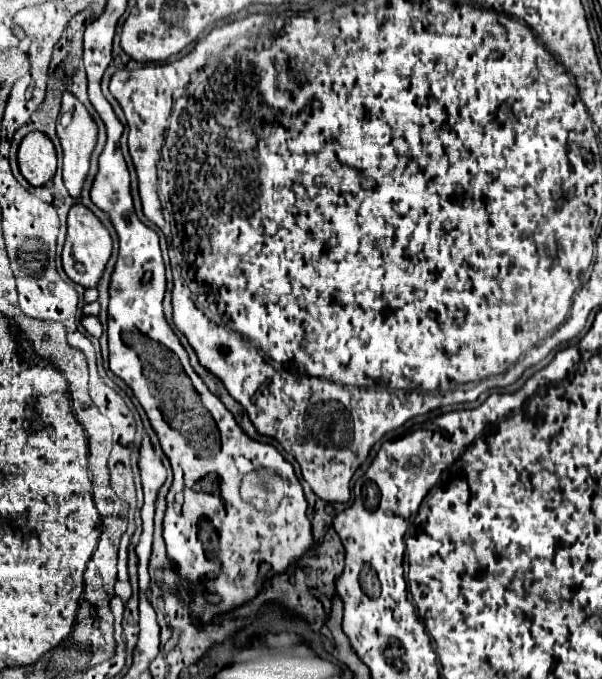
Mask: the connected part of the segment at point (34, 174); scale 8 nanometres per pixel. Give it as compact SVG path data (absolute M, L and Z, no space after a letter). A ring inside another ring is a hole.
M31 132L19 146L19 170L31 186L43 186L55 176L57 154L47 134Z

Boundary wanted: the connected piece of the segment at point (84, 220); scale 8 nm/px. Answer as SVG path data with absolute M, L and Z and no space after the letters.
M81 202L73 204L73 208L69 210L69 216L67 216L67 236L65 236L65 246L63 246L65 274L73 282L77 282L85 288L97 286L109 256L111 256L111 236L109 236L107 228L101 224L101 220L87 206L83 206Z

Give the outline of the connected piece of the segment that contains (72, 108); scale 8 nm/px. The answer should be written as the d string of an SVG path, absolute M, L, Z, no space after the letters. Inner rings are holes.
M65 92L63 100L61 100L61 112L57 118L57 136L59 136L61 148L63 148L63 182L65 182L65 188L69 190L69 194L73 198L79 198L83 180L89 172L89 158L91 158L91 152L97 144L97 124L91 118L91 114L87 112L87 108L69 92Z

